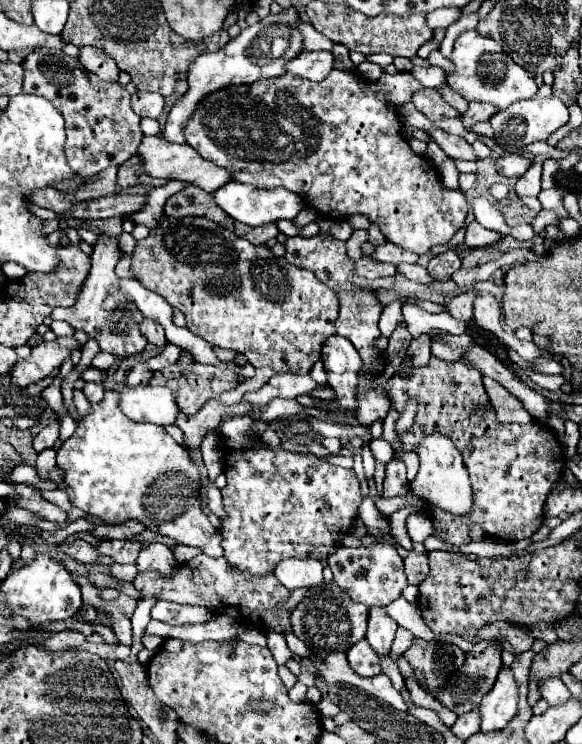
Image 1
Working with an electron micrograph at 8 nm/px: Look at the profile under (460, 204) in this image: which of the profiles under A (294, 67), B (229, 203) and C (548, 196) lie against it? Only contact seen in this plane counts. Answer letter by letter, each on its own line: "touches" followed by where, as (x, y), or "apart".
A: touches (308, 79)
B: touches (271, 189)
C: apart

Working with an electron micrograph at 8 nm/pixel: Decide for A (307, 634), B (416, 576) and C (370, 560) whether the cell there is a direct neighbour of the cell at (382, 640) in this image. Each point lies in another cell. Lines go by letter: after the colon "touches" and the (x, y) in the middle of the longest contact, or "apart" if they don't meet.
A: touches (367, 622)
B: apart
C: touches (377, 606)

